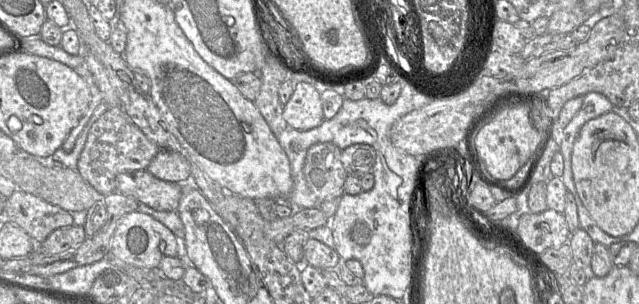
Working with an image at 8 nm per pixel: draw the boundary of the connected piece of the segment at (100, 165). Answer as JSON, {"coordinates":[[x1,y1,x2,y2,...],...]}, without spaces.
{"coordinates":[[121,106,109,107,91,126,78,159,77,171,101,196,105,196,116,191,117,175,126,171,147,169,159,150,159,147,133,123]]}

